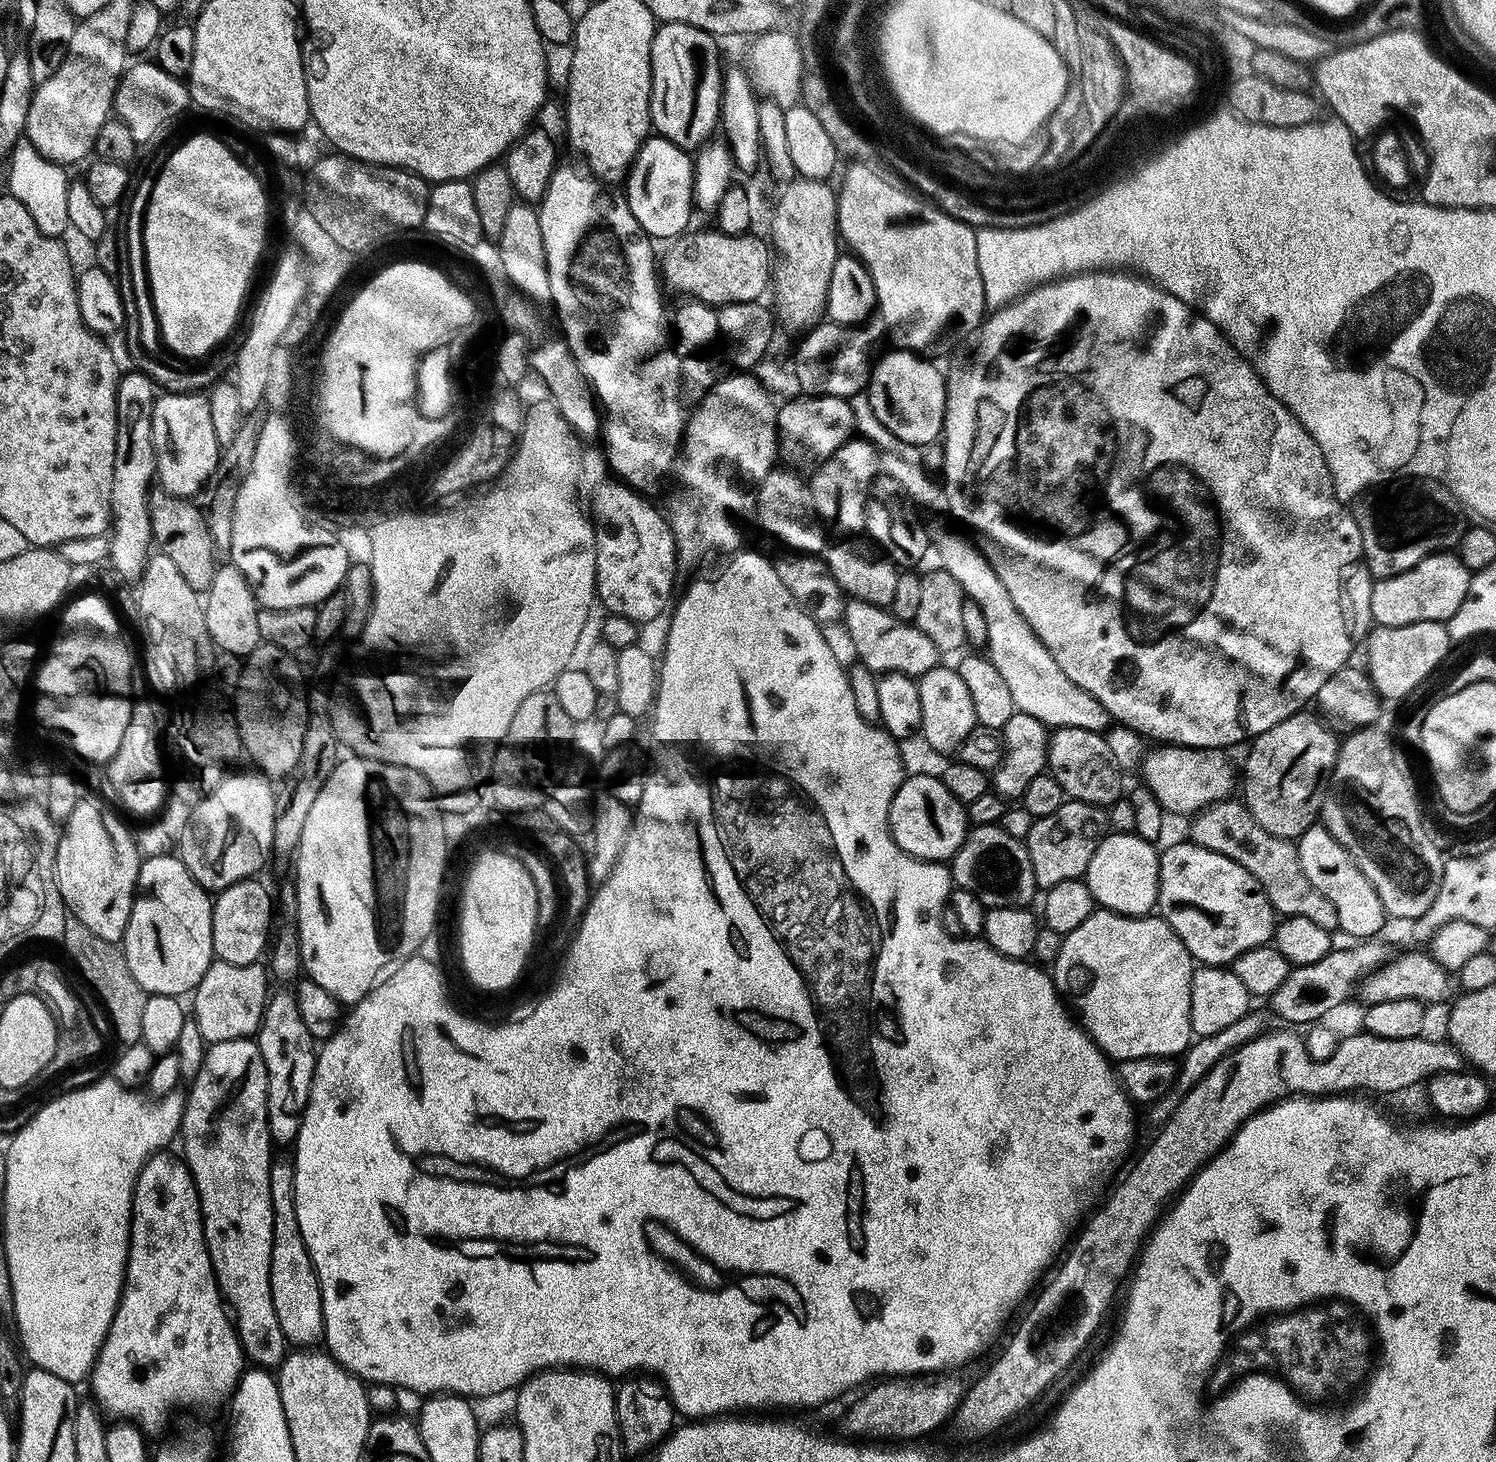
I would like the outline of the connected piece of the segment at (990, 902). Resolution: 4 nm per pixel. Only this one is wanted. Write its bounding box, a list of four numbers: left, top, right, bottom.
[950,823,1038,909]

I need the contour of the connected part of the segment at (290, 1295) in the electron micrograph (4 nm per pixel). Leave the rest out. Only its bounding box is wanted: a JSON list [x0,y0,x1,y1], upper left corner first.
[270,1155,324,1350]

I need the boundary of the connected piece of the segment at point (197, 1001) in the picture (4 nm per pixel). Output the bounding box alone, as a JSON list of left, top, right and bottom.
[190,959,270,1045]

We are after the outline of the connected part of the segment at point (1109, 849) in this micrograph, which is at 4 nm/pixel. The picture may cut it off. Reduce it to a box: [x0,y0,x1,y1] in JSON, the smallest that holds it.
[1086,832,1160,916]

